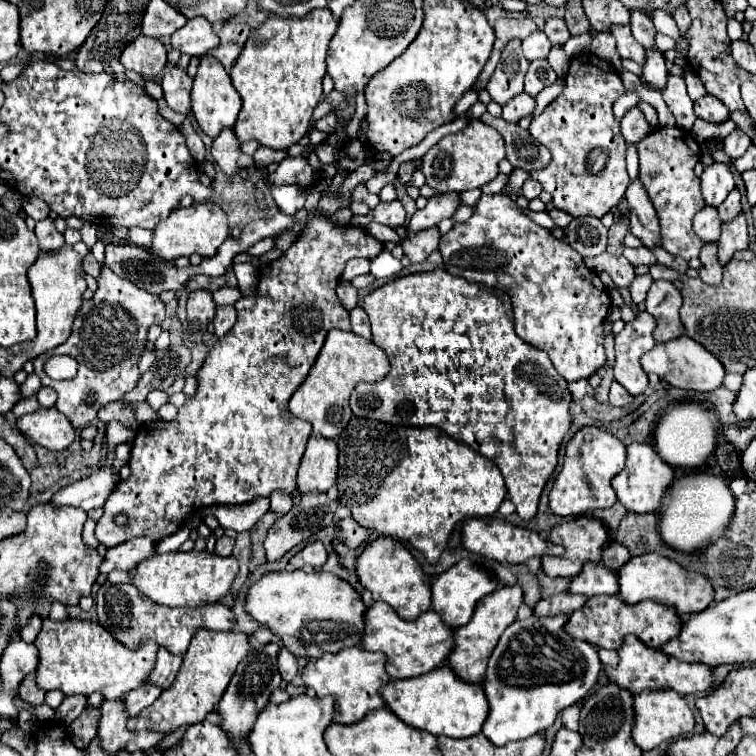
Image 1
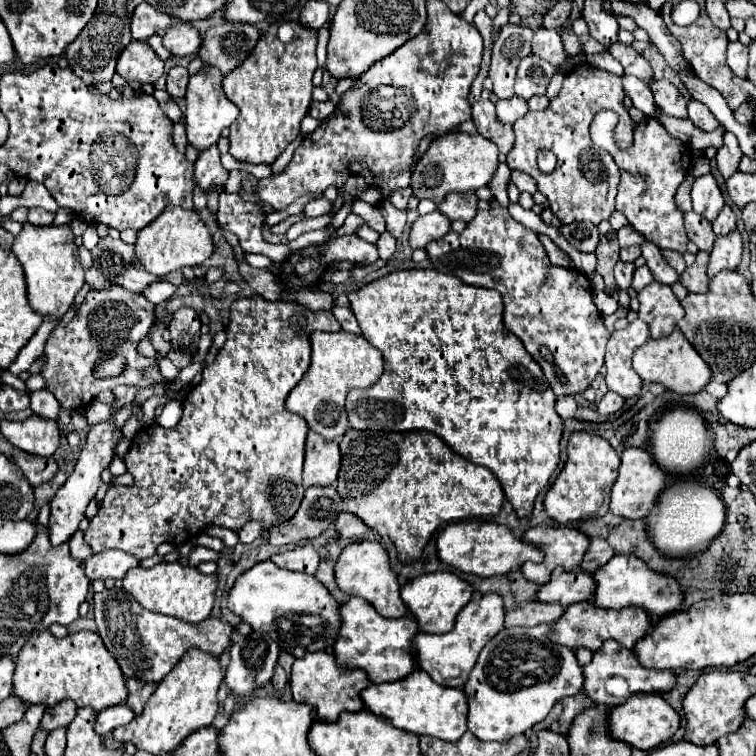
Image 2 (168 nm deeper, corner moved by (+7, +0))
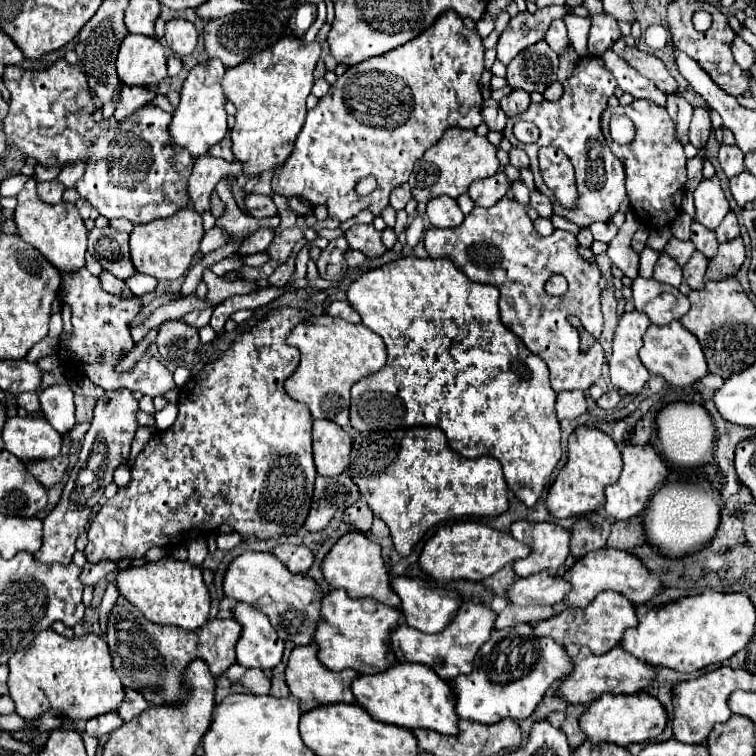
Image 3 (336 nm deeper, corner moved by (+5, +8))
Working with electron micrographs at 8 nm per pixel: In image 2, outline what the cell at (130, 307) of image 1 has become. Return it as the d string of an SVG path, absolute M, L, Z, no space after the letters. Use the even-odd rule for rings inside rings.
M112 285L104 291L90 289L84 303L76 311L74 319L68 325L58 325L54 333L50 335L44 355L46 355L46 367L42 371L46 379L46 389L54 393L60 401L60 419L58 423L68 425L70 423L70 411L78 407L86 407L102 389L114 389L116 385L134 385L134 387L154 387L162 385L164 389L156 393L150 399L141 404L143 419L155 420L155 409L160 405L182 401L184 389L170 395L170 383L162 377L156 359L146 359L138 355L136 345L140 339L148 335L148 329L154 323L154 305L140 293L130 293L118 285ZM112 355L124 355L128 361L128 367L122 371L122 375L112 379L94 379L92 365L100 357L112 357Z

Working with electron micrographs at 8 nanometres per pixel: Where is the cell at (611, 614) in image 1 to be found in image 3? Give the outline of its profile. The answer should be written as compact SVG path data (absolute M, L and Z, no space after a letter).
M604 591L584 609L566 607L560 613L556 613L554 617L536 623L534 633L536 633L536 637L552 637L560 645L570 645L570 643L588 645L592 649L592 653L602 655L622 641L622 635L628 627L636 627L636 625L638 625L638 617L636 617L634 605L620 593Z

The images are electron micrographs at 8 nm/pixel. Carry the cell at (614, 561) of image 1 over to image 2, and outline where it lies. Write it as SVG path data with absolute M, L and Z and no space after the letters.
M590 537L590 547L582 557L580 569L586 571L586 573L594 573L598 567L606 565L612 559L612 555L614 555L614 551L612 551L612 547L608 545L606 539Z

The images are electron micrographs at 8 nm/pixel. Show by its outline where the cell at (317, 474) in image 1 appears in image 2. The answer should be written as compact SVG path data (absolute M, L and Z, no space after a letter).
M310 431L306 441L306 459L302 483L304 487L312 485L332 485L340 469L340 449L338 443L324 439L320 433Z

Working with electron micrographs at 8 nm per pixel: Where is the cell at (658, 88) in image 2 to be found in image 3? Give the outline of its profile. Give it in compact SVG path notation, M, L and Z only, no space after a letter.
M668 93L666 111L676 125L676 137L680 137L682 143L688 143L688 125L692 117L692 105L680 93Z

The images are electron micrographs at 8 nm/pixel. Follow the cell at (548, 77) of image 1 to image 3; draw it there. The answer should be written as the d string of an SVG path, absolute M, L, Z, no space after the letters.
M540 41L512 59L512 63L508 65L506 81L512 89L544 93L544 89L556 81L556 73L558 55L548 47L546 41Z

